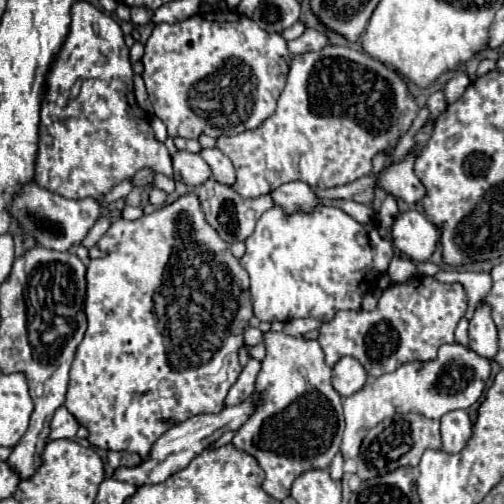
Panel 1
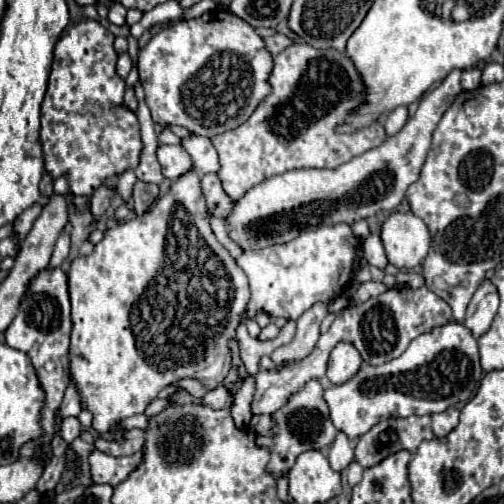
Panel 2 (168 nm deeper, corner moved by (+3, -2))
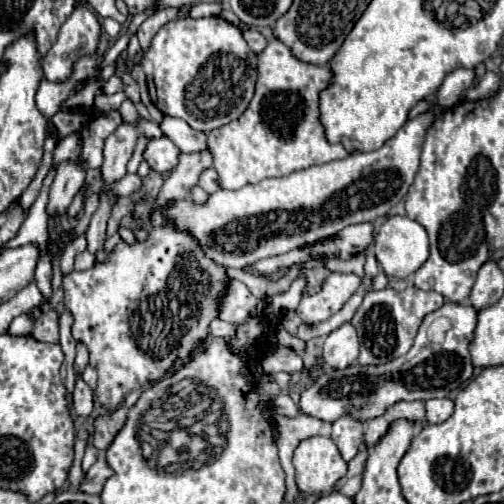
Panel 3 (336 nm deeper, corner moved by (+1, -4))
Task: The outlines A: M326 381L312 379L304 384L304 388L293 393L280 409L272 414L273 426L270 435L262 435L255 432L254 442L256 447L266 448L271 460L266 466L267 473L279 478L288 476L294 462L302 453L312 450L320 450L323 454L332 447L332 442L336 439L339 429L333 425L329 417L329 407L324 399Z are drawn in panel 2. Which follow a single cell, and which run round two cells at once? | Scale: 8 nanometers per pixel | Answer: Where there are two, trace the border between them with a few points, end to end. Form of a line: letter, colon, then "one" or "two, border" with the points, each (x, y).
A: one

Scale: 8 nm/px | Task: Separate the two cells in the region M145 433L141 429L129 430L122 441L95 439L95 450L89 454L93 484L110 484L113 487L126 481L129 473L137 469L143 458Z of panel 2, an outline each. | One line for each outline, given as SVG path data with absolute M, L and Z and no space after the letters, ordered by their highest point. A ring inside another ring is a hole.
M141 429L129 430L122 441L106 441L104 439L95 439L94 446L102 453L112 455L112 457L129 456L144 448L145 433Z
M95 448L93 453L89 454L93 484L110 484L116 487L120 482L128 479L129 473L137 469L143 456L144 453L141 450L129 456L112 457Z

